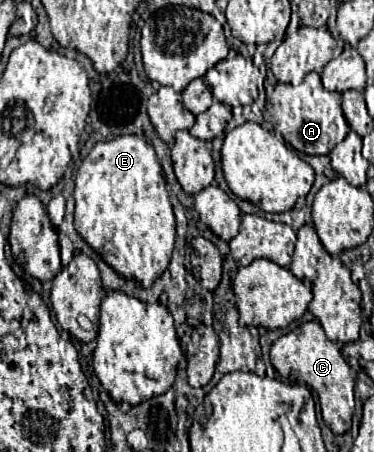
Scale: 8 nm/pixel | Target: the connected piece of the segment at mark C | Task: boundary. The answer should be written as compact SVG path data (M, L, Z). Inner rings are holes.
M307 322L301 328L279 336L271 346L271 364L281 376L287 376L289 370L297 370L299 376L307 382L307 386L319 394L323 420L333 430L333 434L345 434L351 428L355 408L355 380L349 364L341 356L339 346L327 340L323 328L317 322Z

